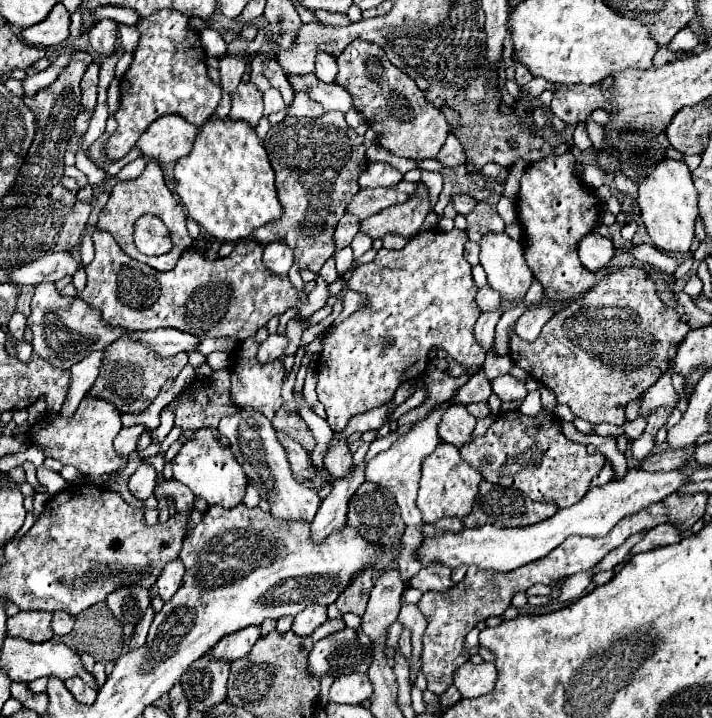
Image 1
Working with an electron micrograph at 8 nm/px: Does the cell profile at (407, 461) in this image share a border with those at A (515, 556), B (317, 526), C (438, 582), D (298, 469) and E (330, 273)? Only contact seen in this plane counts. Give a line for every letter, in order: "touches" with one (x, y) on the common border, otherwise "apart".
A: touches (417, 552)
B: touches (364, 471)
C: touches (414, 574)
D: apart
E: apart

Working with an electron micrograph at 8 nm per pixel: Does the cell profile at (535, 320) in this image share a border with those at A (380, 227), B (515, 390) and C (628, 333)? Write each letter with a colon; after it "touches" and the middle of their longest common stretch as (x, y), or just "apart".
A: apart
B: apart
C: touches (537, 336)

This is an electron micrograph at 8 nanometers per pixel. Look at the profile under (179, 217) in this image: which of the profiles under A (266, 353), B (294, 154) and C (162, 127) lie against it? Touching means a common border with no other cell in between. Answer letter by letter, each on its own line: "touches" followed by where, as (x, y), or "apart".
A: apart
B: apart
C: touches (154, 160)

